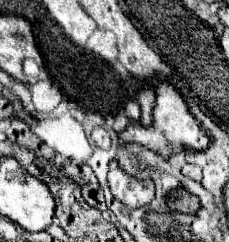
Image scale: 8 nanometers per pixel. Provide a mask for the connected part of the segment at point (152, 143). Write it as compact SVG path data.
M161 83L159 89L157 89L157 103L155 103L155 109L153 109L153 125L151 127L143 127L141 123L131 123L123 133L121 133L121 141L127 143L137 143L137 145L143 145L147 149L153 149L157 151L159 155L163 155L165 159L173 159L177 155L183 153L185 147L189 149L195 149L195 151L201 151L205 149L205 145L209 145L209 137L201 131L201 125L197 125L197 119L189 113L183 97L171 87L171 85L165 85Z

